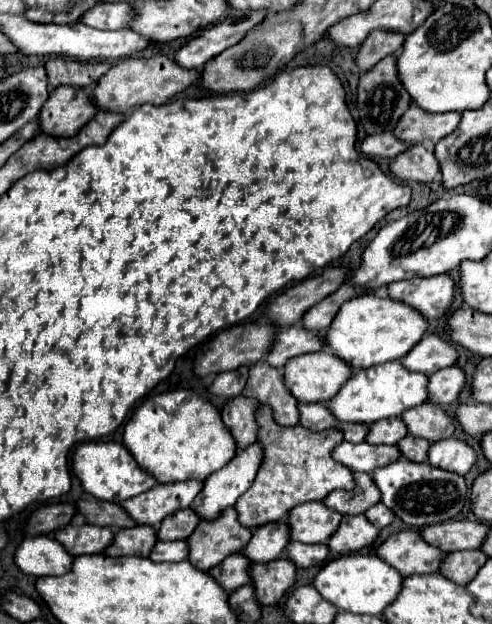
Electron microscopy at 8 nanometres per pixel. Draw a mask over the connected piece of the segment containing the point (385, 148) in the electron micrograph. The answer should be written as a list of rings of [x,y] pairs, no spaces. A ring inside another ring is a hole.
[[[391,132],[387,134],[375,134],[375,136],[367,136],[361,142],[361,152],[369,158],[373,156],[383,156],[383,158],[395,158],[399,156],[403,150],[407,150],[405,142],[399,142]]]

